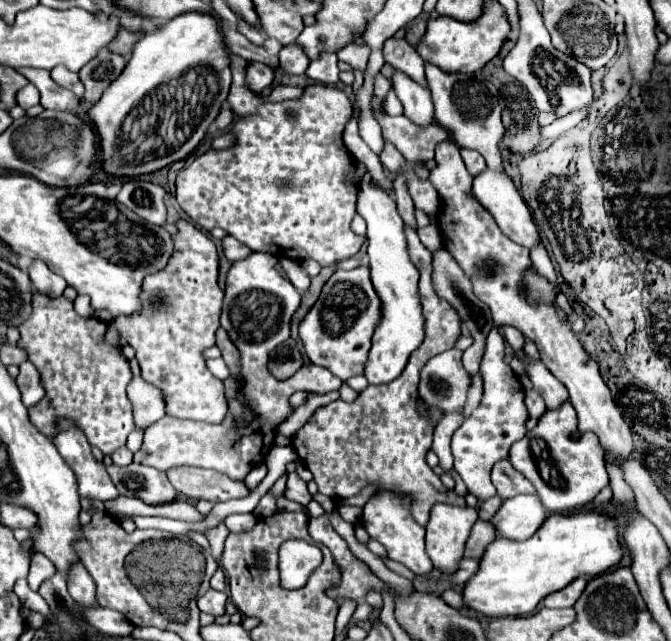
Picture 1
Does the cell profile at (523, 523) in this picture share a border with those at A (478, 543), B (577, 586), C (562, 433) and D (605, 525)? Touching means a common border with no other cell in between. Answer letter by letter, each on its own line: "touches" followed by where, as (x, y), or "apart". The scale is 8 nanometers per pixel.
A: touches (495, 528)
B: apart
C: touches (542, 502)
D: touches (525, 538)

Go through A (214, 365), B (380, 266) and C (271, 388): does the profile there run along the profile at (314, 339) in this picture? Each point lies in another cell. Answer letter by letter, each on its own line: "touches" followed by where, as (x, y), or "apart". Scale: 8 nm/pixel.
A: apart
B: touches (379, 318)
C: touches (332, 373)

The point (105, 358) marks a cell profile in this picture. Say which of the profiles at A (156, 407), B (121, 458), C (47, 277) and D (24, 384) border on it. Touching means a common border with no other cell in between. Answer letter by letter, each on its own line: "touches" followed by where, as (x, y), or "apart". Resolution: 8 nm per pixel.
A: touches (131, 409)
B: touches (117, 448)
C: touches (47, 294)
D: touches (41, 381)

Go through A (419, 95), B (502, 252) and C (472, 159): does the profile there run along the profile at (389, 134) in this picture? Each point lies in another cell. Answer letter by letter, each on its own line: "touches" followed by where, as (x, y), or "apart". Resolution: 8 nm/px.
A: touches (415, 122)
B: touches (436, 145)
C: apart

